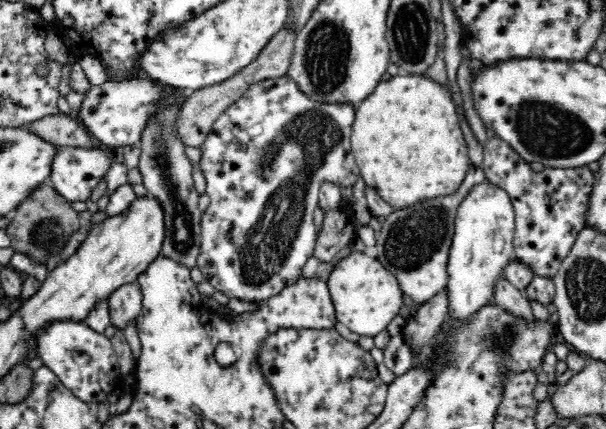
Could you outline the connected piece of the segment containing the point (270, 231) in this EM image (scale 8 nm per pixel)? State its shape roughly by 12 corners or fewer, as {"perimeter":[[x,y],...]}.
{"perimeter":[[288,74],[212,124],[204,282],[302,278],[320,186],[361,177],[355,107]]}

